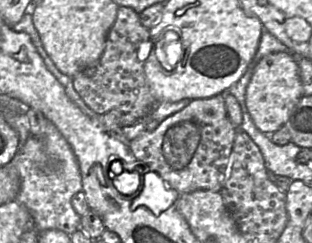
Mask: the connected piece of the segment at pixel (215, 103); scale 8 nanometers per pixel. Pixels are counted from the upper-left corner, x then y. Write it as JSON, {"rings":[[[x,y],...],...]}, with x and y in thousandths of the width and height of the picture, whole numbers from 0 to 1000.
{"rings":[[[718,387],[619,407],[583,453],[529,486],[490,539],[462,539],[413,584],[426,638],[481,704],[500,708],[574,802],[625,782],[705,790],[740,667],[740,630],[760,527],[740,506]]]}

